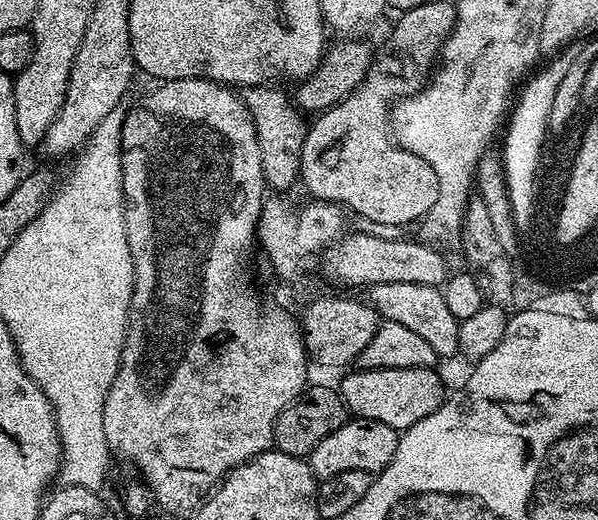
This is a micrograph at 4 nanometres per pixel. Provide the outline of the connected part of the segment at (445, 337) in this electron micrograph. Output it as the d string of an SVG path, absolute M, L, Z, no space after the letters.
M379 284L372 287L368 294L368 301L384 321L403 324L403 328L427 340L427 344L435 348L438 359L445 360L457 354L461 324L455 316L451 316L447 302L443 300L438 287L419 284Z

